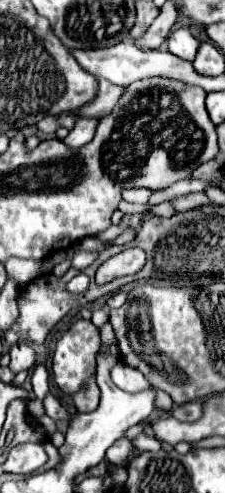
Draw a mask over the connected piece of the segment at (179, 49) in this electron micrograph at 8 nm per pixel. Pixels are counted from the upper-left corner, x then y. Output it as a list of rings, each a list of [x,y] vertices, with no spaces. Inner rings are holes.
[[[175,29],[167,39],[169,51],[181,59],[193,61],[199,49],[199,41],[189,33],[189,29]]]

